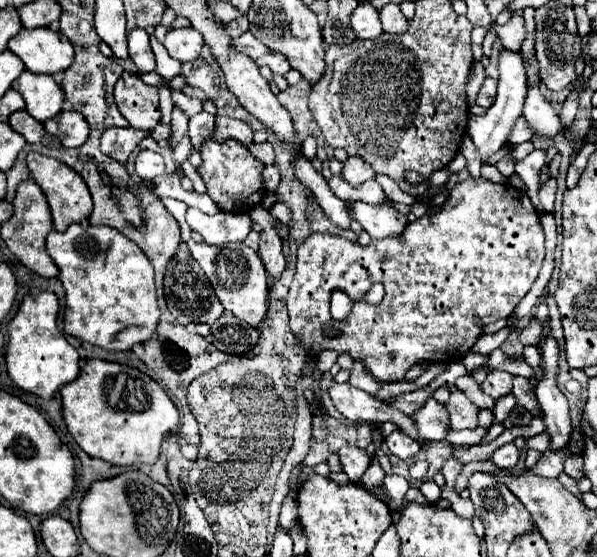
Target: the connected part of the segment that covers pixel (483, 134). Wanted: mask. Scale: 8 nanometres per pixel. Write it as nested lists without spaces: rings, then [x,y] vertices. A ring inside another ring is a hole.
[[[503,48],[499,52],[499,58],[497,58],[497,68],[499,68],[497,98],[485,116],[469,116],[469,128],[467,128],[467,132],[473,138],[473,144],[475,144],[477,152],[481,154],[483,162],[487,162],[487,158],[491,158],[507,142],[515,122],[523,114],[523,102],[527,96],[527,74],[525,74],[523,58],[519,52],[511,52],[511,50]]]

